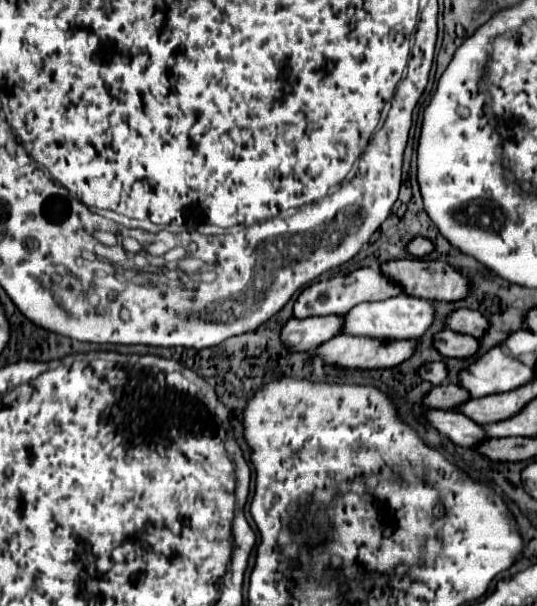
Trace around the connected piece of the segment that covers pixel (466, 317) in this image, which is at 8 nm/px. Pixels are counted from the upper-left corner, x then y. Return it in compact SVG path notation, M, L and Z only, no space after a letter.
M459 308L447 314L445 326L459 334L469 334L473 338L481 338L481 334L487 330L487 320L477 312L469 308Z

